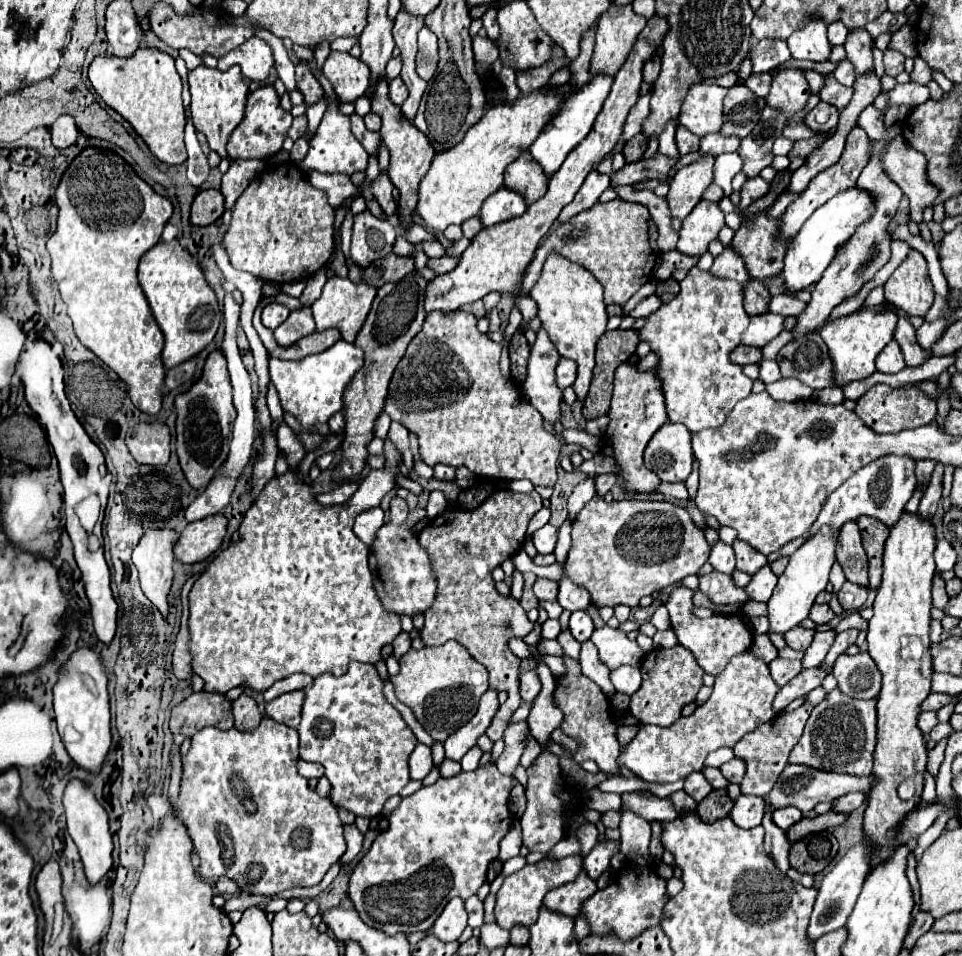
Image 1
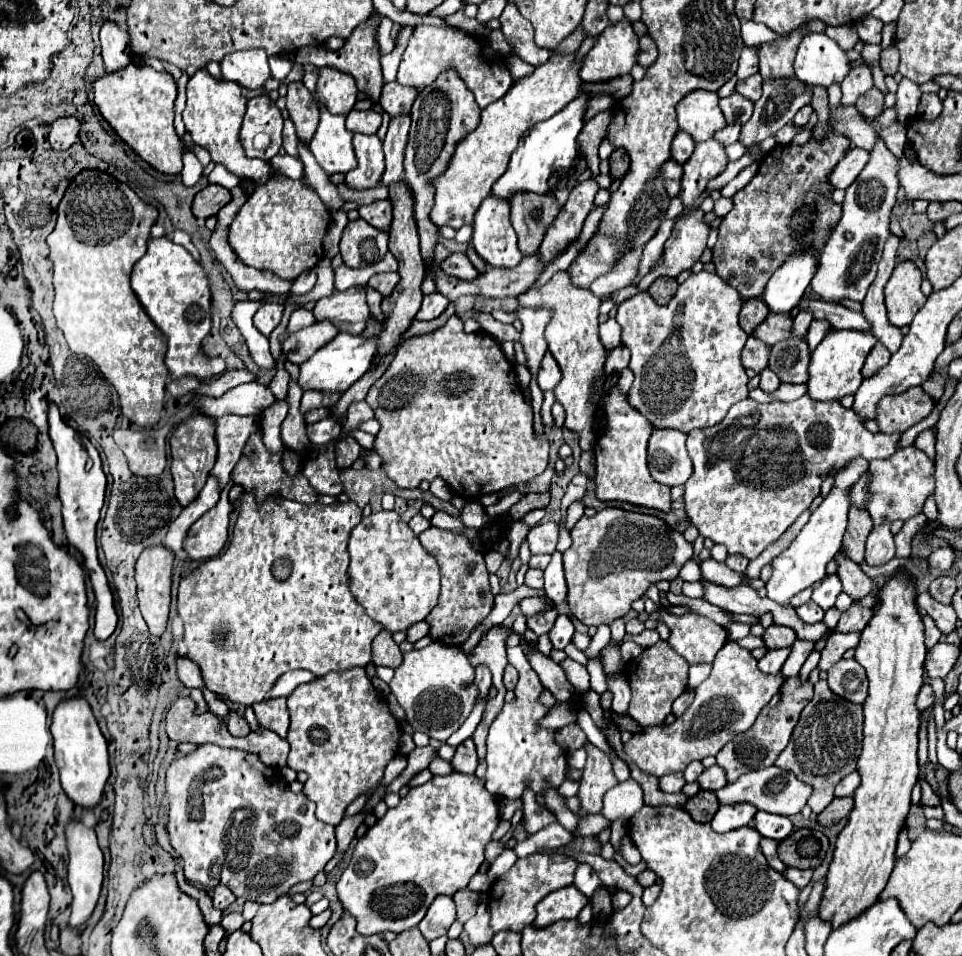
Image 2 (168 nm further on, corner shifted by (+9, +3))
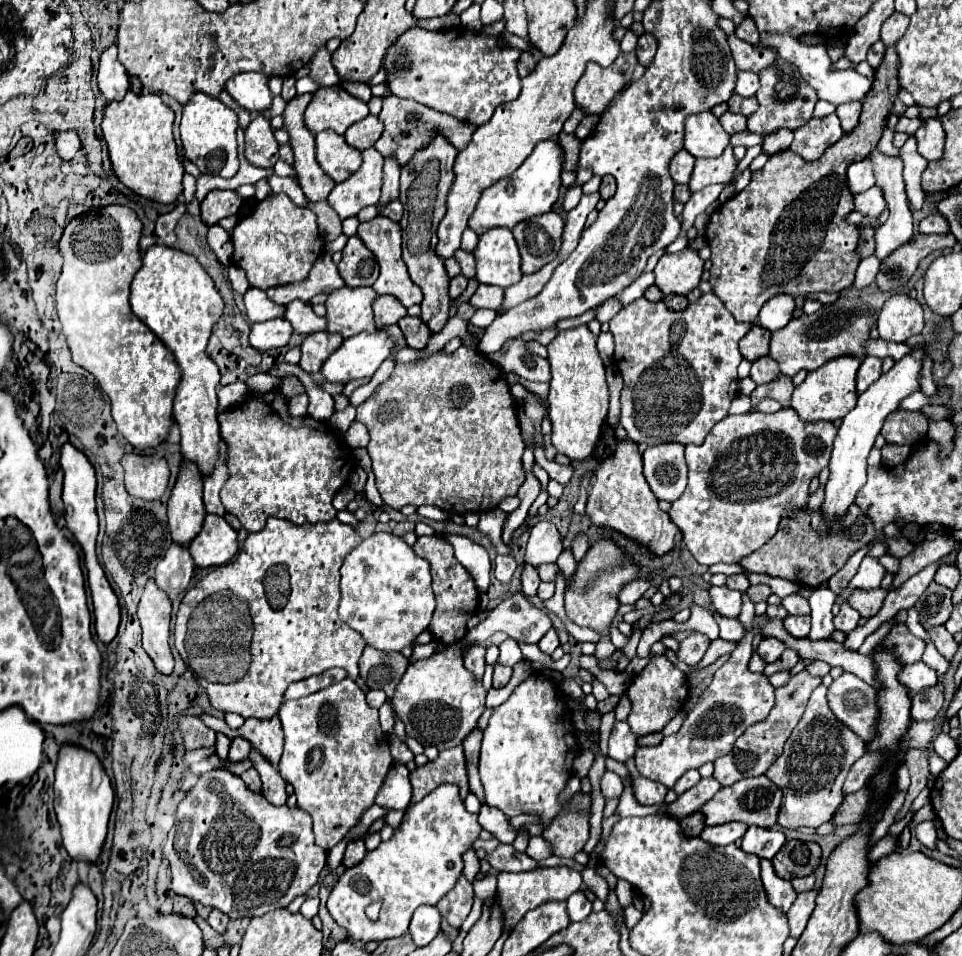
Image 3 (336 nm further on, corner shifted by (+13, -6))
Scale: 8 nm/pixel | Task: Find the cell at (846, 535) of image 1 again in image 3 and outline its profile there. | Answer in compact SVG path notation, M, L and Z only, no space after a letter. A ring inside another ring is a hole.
M878 588L878 590L854 590L846 602L854 610L858 610L862 616L874 616L882 608L884 598L886 598L886 590L882 590L882 588Z

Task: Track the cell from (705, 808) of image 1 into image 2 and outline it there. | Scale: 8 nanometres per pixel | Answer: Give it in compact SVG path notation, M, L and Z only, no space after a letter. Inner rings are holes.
M700 791L698 795L690 797L688 803L684 805L684 809L692 815L692 819L696 823L710 823L712 817L716 815L718 811L718 799L712 791Z

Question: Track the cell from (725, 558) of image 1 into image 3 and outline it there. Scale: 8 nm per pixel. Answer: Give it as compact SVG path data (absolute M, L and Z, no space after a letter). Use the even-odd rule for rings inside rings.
M710 586L708 588L710 600L714 604L714 608L728 618L738 618L740 608L742 608L742 592L736 592L732 588L726 586Z

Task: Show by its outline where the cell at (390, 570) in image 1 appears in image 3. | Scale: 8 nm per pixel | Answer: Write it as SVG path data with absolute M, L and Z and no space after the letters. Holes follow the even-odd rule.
M376 532L364 538L346 558L342 564L342 580L340 580L340 618L354 630L358 630L364 640L384 652L400 652L402 648L410 646L412 640L428 628L432 612L434 612L434 592L432 592L432 574L430 564L416 556L412 546L408 546L400 536L390 532Z

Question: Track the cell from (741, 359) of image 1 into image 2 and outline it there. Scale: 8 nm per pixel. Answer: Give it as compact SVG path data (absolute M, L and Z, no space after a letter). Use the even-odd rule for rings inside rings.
M748 337L746 347L742 351L742 365L760 373L764 371L764 367L768 367L768 357L770 357L770 345L760 343L760 339L756 337Z

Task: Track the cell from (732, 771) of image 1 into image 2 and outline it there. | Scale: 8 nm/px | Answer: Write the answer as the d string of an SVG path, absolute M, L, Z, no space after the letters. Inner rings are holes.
M714 765L714 767L708 767L702 771L700 779L696 781L700 785L700 789L704 791L718 791L720 787L724 787L728 781L726 781L726 773L722 767Z

